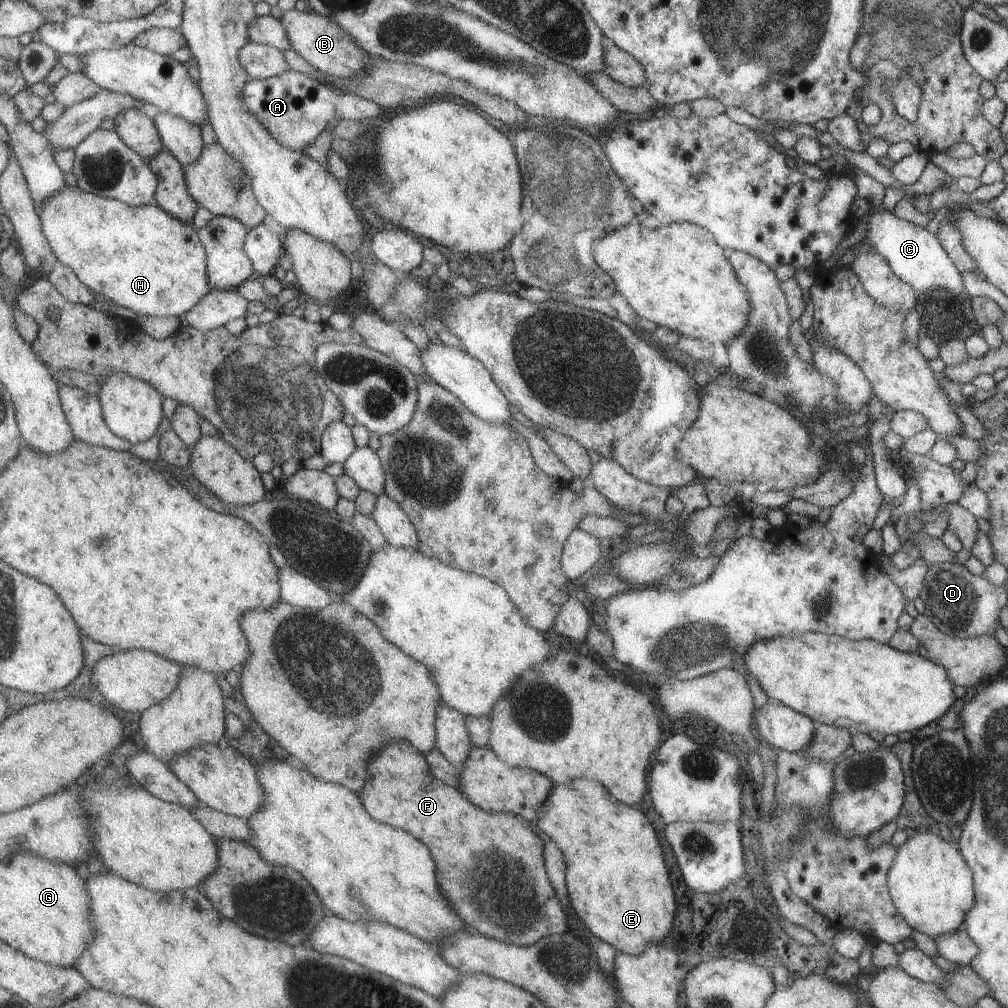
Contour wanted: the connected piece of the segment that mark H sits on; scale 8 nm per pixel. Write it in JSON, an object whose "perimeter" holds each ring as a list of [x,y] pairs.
{"perimeter":[[[68,186],[64,192],[41,205],[39,214],[58,260],[69,266],[97,296],[140,316],[180,318],[197,307],[213,290],[208,276],[208,252],[199,230],[172,216],[160,205],[133,207],[118,199],[87,193],[79,186]]]}

